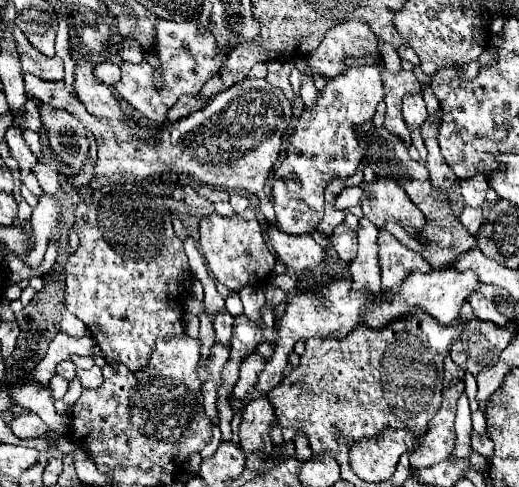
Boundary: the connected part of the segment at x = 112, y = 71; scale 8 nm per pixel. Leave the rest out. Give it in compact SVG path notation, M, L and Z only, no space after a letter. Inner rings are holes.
M101 62L95 66L95 76L107 86L113 86L119 80L119 66L113 62Z

